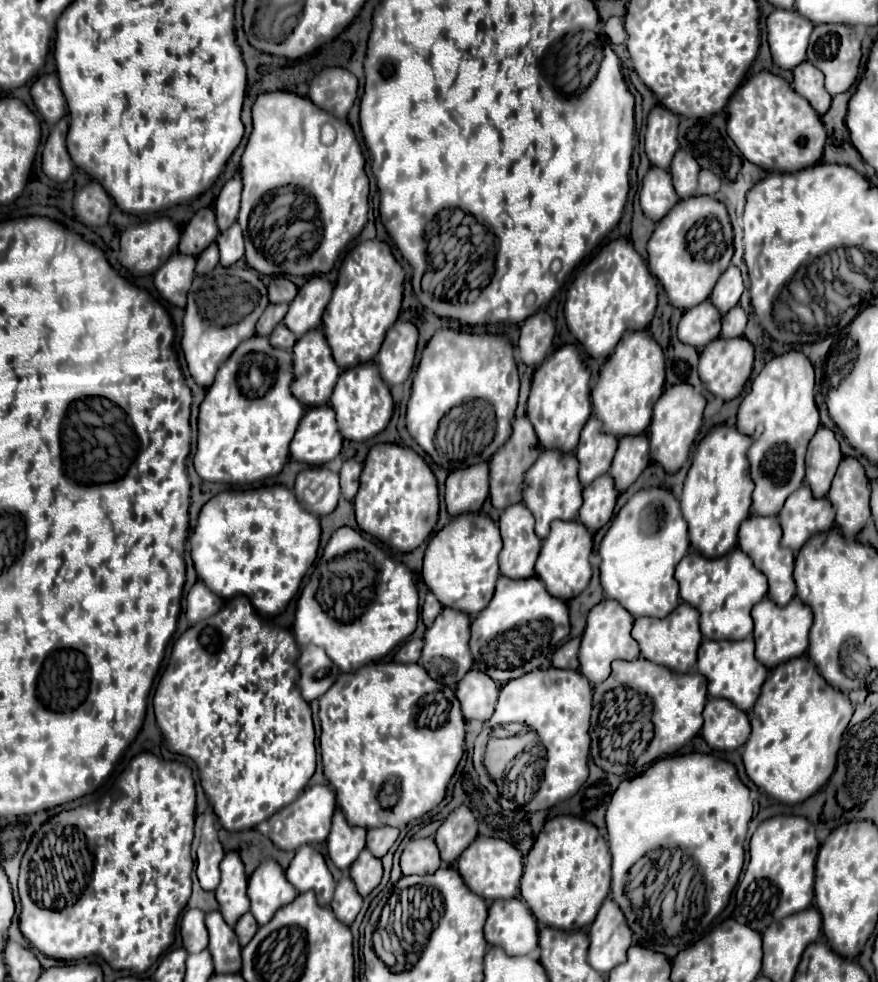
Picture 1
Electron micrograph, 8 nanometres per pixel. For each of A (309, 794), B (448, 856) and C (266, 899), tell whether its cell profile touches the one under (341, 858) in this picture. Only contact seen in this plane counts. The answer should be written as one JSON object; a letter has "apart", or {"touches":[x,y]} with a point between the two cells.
{"A":{"touches":[330,825]},"B":"apart","C":"apart"}

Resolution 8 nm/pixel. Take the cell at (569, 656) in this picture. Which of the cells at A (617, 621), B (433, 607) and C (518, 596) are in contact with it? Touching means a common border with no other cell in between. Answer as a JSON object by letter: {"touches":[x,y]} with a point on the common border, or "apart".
{"A":{"touches":[577,655]},"B":"apart","C":{"touches":[558,647]}}

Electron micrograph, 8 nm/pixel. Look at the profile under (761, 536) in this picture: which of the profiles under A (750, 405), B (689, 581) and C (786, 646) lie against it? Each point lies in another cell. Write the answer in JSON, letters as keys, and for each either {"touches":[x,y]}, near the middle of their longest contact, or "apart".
{"A":{"touches":[763,515]},"B":{"touches":[756,567]},"C":{"touches":[778,603]}}

